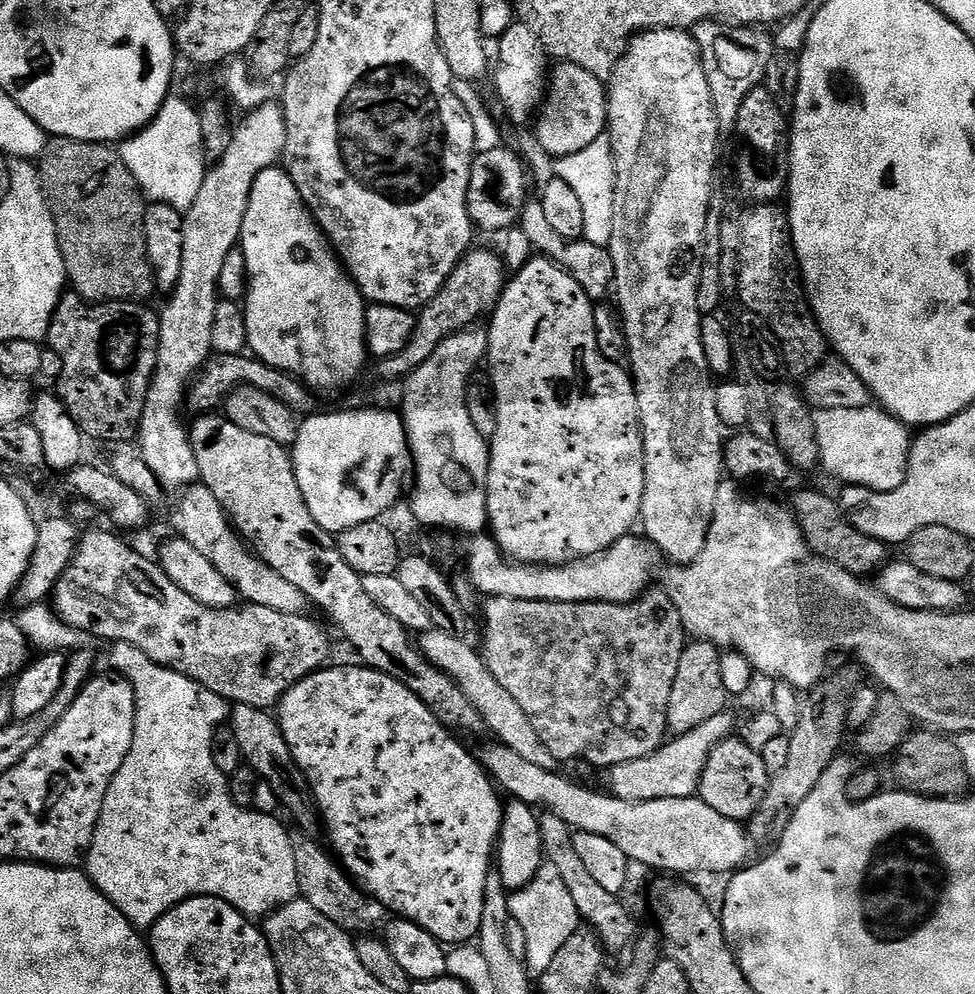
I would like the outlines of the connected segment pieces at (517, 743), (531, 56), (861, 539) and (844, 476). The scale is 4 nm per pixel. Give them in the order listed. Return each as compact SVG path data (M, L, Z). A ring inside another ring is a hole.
M431 628L428 632L419 633L418 647L420 653L431 664L445 672L450 678L454 678L454 682L458 682L458 690L462 690L462 694L466 694L466 698L470 698L470 706L474 706L474 710L478 710L478 714L482 714L485 729L489 733L492 731L496 735L493 737L499 743L516 751L524 761L530 762L534 766L555 769L558 758L538 738L538 733L534 730L534 726L530 726L528 717L522 711L522 706L518 706L518 701L500 685L498 678L494 678L494 674L490 674L483 655L477 649L475 652L463 640L464 638L463 635L455 632L444 632L441 628Z
M513 22L499 36L500 53L494 56L494 76L496 72L496 92L500 95L500 104L504 112L516 124L524 124L537 115L538 109L546 99L546 53L540 45L538 34L530 26Z
M804 488L801 492L794 493L790 511L796 519L800 533L804 535L804 541L808 543L809 552L842 566L842 570L850 574L861 578L871 577L879 572L889 559L889 545L883 544L880 540L872 540L860 530L854 530L854 526L850 526L850 522L844 517L839 503L833 497L831 500L824 492Z
M869 406L858 410L822 410L815 413L814 430L818 438L821 469L825 468L830 475L844 486L869 488L875 492L898 490L906 478L908 455L914 439L909 425L902 423L879 406Z

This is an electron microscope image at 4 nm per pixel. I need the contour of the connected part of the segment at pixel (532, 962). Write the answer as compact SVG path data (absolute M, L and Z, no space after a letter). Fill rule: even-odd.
M547 862L540 865L538 874L534 874L534 878L525 888L520 888L509 895L508 909L524 931L526 950L524 963L528 965L528 975L532 978L539 978L550 967L550 962L554 962L558 950L562 950L566 938L570 938L570 934L574 934L582 926L582 919L577 907L574 906L573 896L562 882L556 867Z

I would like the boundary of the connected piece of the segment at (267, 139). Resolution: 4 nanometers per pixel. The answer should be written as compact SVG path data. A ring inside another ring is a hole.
M267 102L260 105L253 112L243 117L244 121L235 125L230 142L230 150L222 157L222 162L211 165L205 171L202 190L198 190L198 198L194 198L194 206L184 213L184 229L182 230L182 274L178 274L176 288L167 297L168 305L164 312L159 313L160 318L160 349L156 372L152 375L152 385L148 397L144 399L144 409L140 415L138 437L140 448L138 454L150 466L156 475L156 481L161 489L176 488L183 490L192 487L200 478L198 458L194 458L194 446L190 439L186 420L180 417L180 407L186 404L188 389L196 379L201 368L208 363L212 351L212 331L214 330L214 310L218 303L220 292L220 279L224 276L224 267L228 264L228 255L231 254L240 242L242 222L246 218L246 206L250 202L250 190L254 180L262 170L275 168L281 163L286 146L286 118L284 109L279 103Z

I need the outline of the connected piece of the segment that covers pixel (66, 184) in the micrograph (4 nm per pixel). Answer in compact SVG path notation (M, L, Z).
M61 136L51 137L48 145L44 147L44 153L38 157L38 171L40 173L40 185L44 188L44 197L48 199L48 208L52 211L54 226L58 234L58 246L62 250L62 262L64 263L64 275L71 291L76 292L82 299L89 302L144 302L151 292L157 291L154 269L148 251L146 250L146 226L144 225L144 210L146 197L144 191L138 186L134 174L122 162L119 151L115 147L106 144L87 144L81 140L71 140Z

